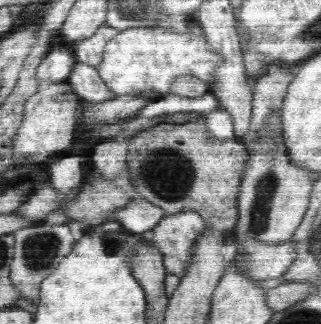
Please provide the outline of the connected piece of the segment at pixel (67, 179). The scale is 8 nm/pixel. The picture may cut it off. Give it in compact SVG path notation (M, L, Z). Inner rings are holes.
M71 153L56 159L49 164L49 179L61 193L71 193L81 185L81 163L86 156L79 153Z

